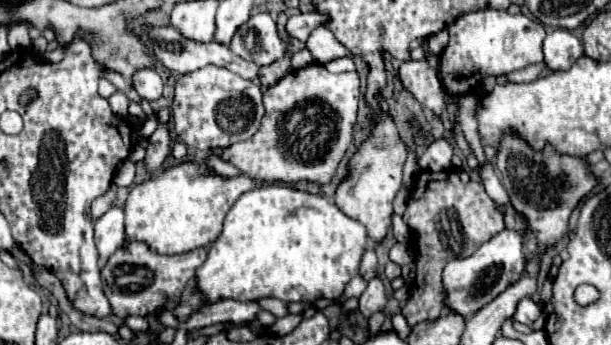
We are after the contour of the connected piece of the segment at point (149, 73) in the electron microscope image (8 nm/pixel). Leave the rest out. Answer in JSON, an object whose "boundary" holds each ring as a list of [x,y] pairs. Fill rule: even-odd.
{"boundary":[[[138,69],[134,75],[132,75],[132,85],[136,87],[138,95],[146,101],[156,101],[160,99],[162,95],[162,79],[160,75],[154,71],[154,69]]]}

